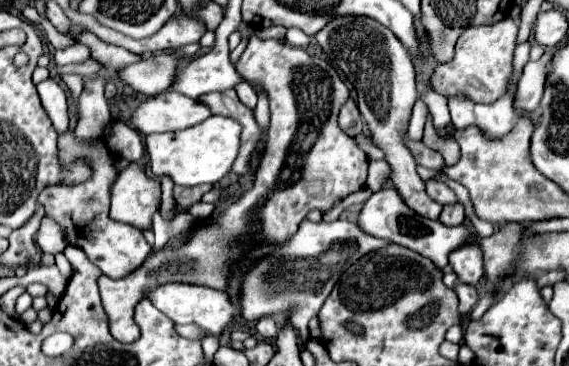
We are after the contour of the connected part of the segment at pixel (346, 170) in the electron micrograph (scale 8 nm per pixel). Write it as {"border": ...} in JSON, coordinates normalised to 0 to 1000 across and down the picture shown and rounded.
{"border":[[[445,96],[438,107],[434,134],[427,139],[424,161],[417,167],[417,194],[424,210],[431,210],[438,227],[445,227],[445,238],[469,254],[473,292],[476,292],[476,342],[469,358],[469,391],[466,391],[466,413],[459,429],[459,451],[448,473],[445,516],[427,527],[417,555],[399,566],[399,577],[381,604],[364,604],[339,642],[339,653],[332,664],[325,664],[318,680],[301,686],[301,680],[286,675],[269,702],[255,708],[255,719],[248,730],[241,730],[234,746],[227,746],[223,757],[192,762],[192,757],[178,751],[170,762],[179,833],[183,844],[188,844],[188,861],[192,861],[195,915],[202,926],[209,926],[213,937],[230,937],[244,915],[244,893],[234,877],[234,839],[248,822],[255,790],[276,784],[283,773],[301,773],[301,768],[346,773],[346,779],[364,779],[374,790],[395,790],[402,735],[409,730],[413,713],[420,713],[424,702],[431,702],[438,691],[438,675],[448,658],[497,664],[522,631],[525,609],[536,598],[536,587],[547,571],[575,577],[589,549],[606,544],[610,533],[641,511],[645,429],[627,402],[624,380],[606,369],[592,342],[592,309],[596,309],[596,292],[610,276],[613,243],[606,238],[606,227],[599,221],[592,194],[571,161],[547,156],[540,139],[508,128],[494,112],[483,112],[483,107],[462,112]]]}

